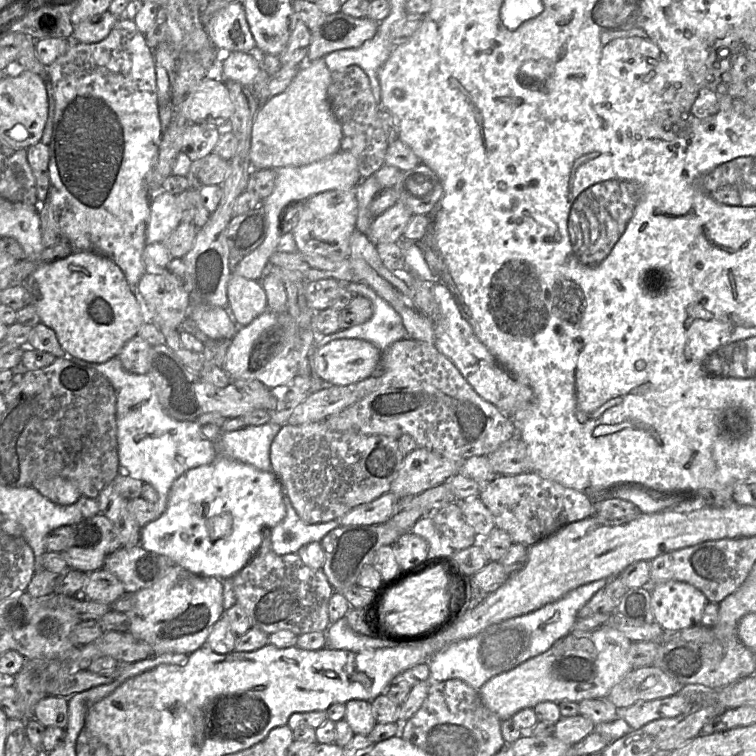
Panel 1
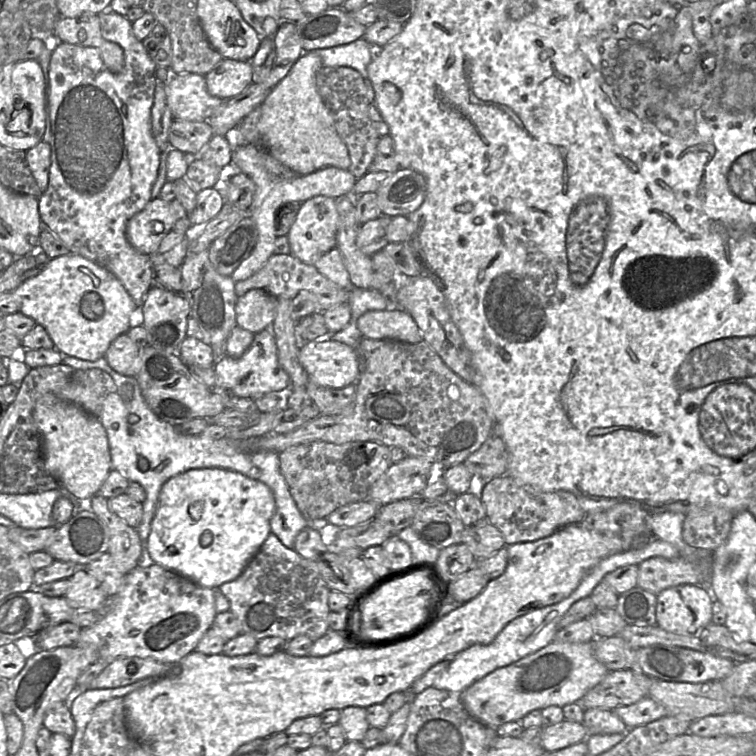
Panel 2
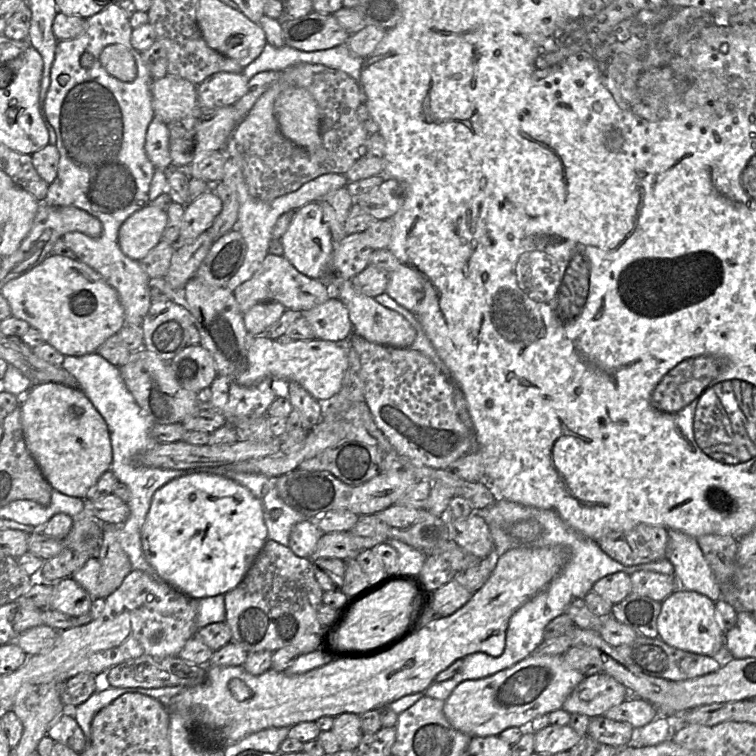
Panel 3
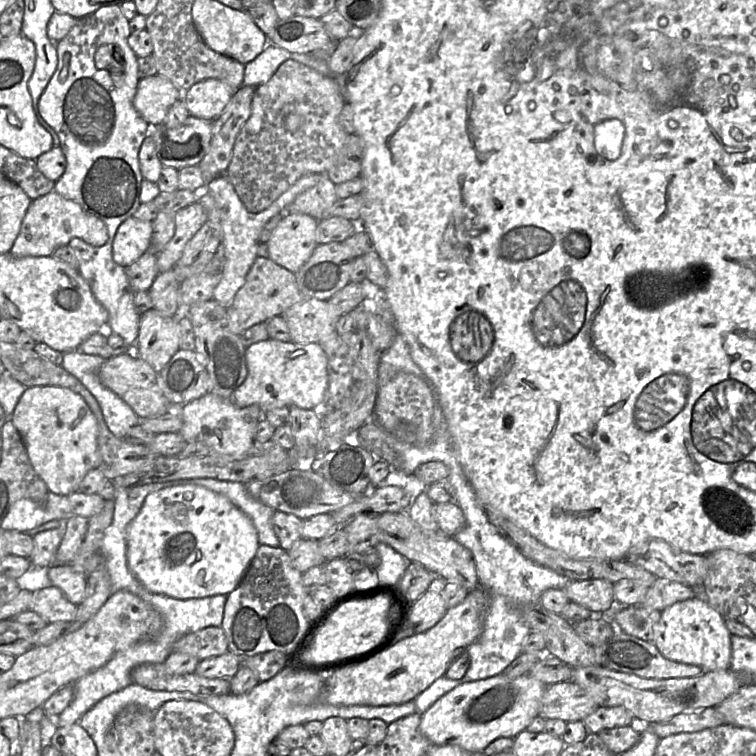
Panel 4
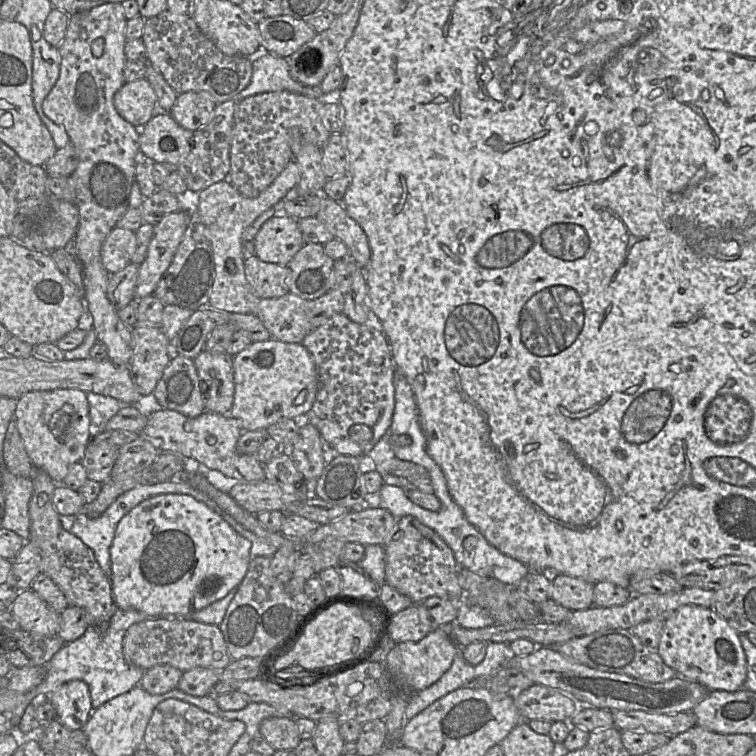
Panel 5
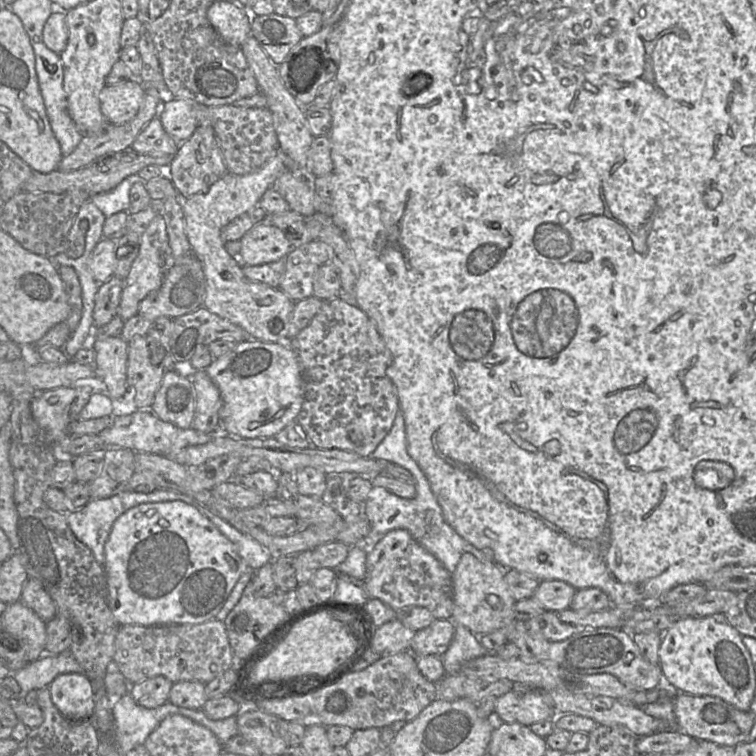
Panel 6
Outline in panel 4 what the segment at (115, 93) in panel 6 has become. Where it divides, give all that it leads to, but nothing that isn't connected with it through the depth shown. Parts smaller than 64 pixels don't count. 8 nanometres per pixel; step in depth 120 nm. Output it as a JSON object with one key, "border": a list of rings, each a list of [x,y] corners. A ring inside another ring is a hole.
{"border":[[[156,74],[140,79],[133,104],[138,113],[149,125],[156,126],[164,123],[169,108],[176,100],[182,98],[182,96],[183,91],[178,89],[168,78]]]}

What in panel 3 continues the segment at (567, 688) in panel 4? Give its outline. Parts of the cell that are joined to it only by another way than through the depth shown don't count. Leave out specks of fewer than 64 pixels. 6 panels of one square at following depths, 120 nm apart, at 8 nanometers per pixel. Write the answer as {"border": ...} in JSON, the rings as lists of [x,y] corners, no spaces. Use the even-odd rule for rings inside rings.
{"border":[[[598,672],[586,676],[566,698],[561,709],[569,714],[584,714],[593,718],[604,715],[629,697],[628,690],[621,683]]]}

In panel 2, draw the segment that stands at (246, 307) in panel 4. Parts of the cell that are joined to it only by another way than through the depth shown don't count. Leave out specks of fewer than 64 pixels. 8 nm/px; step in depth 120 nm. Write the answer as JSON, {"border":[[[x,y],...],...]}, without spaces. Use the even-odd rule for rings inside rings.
{"border":[[[274,254],[268,262],[251,277],[236,282],[235,292],[237,297],[244,295],[251,289],[262,289],[275,298],[285,298],[292,300],[300,291],[311,292],[317,303],[318,311],[324,312],[348,300],[348,291],[341,288],[315,267],[300,261],[298,258],[285,254]]]}

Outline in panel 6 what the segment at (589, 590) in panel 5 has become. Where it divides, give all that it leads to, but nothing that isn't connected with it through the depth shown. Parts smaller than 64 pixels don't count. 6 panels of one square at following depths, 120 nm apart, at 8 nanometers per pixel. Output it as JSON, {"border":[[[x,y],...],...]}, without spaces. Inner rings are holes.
{"border":[[[545,580],[539,583],[532,598],[545,611],[557,611],[569,608],[576,592],[577,589],[565,581]]]}

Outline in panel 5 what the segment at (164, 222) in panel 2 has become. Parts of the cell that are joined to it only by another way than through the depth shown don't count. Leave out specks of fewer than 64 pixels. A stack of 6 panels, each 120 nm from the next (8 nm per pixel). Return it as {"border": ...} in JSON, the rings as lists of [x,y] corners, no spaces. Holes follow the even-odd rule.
{"border":[[[115,227],[103,242],[102,265],[109,274],[115,274],[131,263],[136,249],[135,232]]]}

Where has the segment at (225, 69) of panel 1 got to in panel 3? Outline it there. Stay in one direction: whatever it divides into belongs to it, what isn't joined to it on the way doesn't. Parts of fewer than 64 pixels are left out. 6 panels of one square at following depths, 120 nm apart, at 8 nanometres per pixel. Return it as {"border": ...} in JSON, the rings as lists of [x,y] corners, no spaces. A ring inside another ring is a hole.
{"border":[[[217,72],[197,85],[198,102],[204,111],[234,105],[247,90],[249,79],[243,73]]]}

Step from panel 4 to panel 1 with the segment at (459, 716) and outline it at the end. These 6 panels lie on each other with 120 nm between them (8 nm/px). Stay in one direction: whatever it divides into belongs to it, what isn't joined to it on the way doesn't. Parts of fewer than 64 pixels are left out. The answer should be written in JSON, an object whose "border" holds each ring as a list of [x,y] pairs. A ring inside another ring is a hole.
{"border":[[[610,626],[586,632],[572,629],[569,633],[559,638],[547,651],[489,679],[478,690],[480,698],[483,704],[501,720],[510,719],[518,711],[525,708],[533,708],[544,701],[579,703],[585,699],[606,698],[610,690],[633,669],[629,661],[631,643],[632,641],[622,632]]]}

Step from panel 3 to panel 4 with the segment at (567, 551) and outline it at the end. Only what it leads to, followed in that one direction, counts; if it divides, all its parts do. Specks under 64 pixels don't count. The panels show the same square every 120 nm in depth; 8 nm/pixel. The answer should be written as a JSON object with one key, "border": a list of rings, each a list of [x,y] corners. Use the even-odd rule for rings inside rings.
{"border":[[[436,407],[433,424],[434,440],[424,448],[416,448],[398,441],[392,435],[387,435],[386,444],[397,452],[398,462],[396,466],[389,464],[391,472],[384,481],[384,486],[398,486],[403,489],[407,476],[411,475],[420,465],[428,462],[440,461],[448,467],[447,481],[438,483],[445,487],[452,496],[452,501],[460,507],[466,518],[465,526],[453,538],[472,552],[479,584],[489,593],[489,608],[479,638],[467,648],[471,663],[466,674],[460,679],[450,679],[443,675],[435,680],[414,699],[418,713],[424,713],[439,698],[461,684],[503,673],[504,669],[523,653],[523,643],[531,633],[520,608],[524,605],[540,603],[540,597],[544,591],[550,588],[564,589],[571,581],[554,570],[525,557],[519,548],[490,521],[458,462],[441,408]]]}

